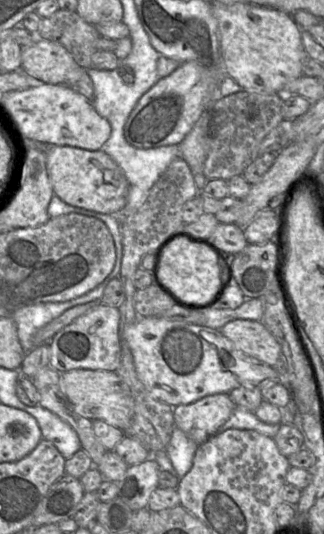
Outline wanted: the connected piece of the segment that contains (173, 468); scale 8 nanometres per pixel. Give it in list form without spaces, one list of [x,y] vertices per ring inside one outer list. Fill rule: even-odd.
[[[175,427],[166,450],[152,454],[161,470],[182,478],[193,465],[193,458],[199,444],[191,440],[182,430]]]

